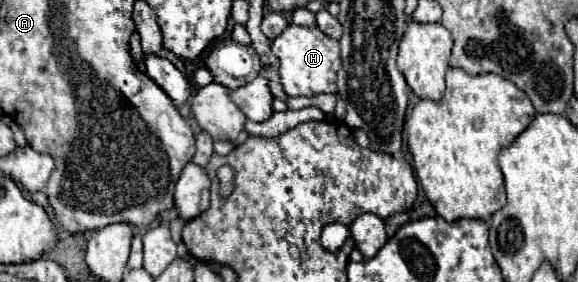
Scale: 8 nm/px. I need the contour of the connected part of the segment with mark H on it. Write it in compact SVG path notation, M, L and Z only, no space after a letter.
M289 25L271 45L271 51L279 59L279 77L287 97L313 97L321 93L337 93L337 71L341 69L339 41L325 35L317 25L299 27Z

